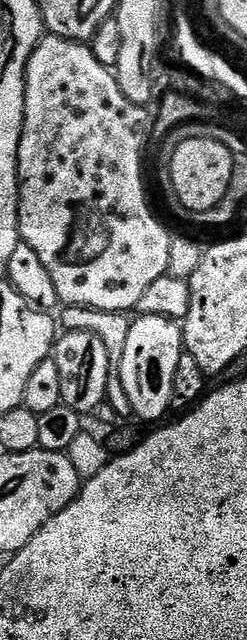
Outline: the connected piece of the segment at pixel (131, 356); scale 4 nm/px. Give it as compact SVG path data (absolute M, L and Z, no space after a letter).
M140 316L132 322L130 336L126 336L126 352L122 352L120 375L126 400L130 400L133 415L144 422L156 422L172 405L174 371L180 355L185 353L181 327L162 316Z

